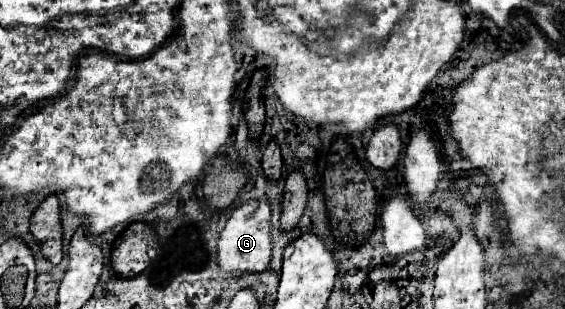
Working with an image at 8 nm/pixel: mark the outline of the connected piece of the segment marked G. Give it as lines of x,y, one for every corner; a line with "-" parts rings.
253,198
239,204
219,236
219,266
225,272
263,272
271,260
271,204
267,198

